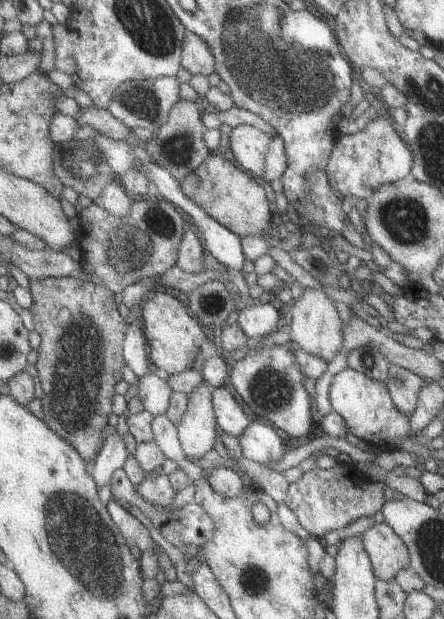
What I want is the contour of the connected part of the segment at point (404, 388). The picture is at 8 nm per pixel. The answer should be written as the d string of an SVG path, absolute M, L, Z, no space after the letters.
M397 365L391 366L386 384L392 404L396 406L396 410L400 410L400 414L406 414L406 416L414 414L418 394L424 383L425 381L414 372L409 372Z

